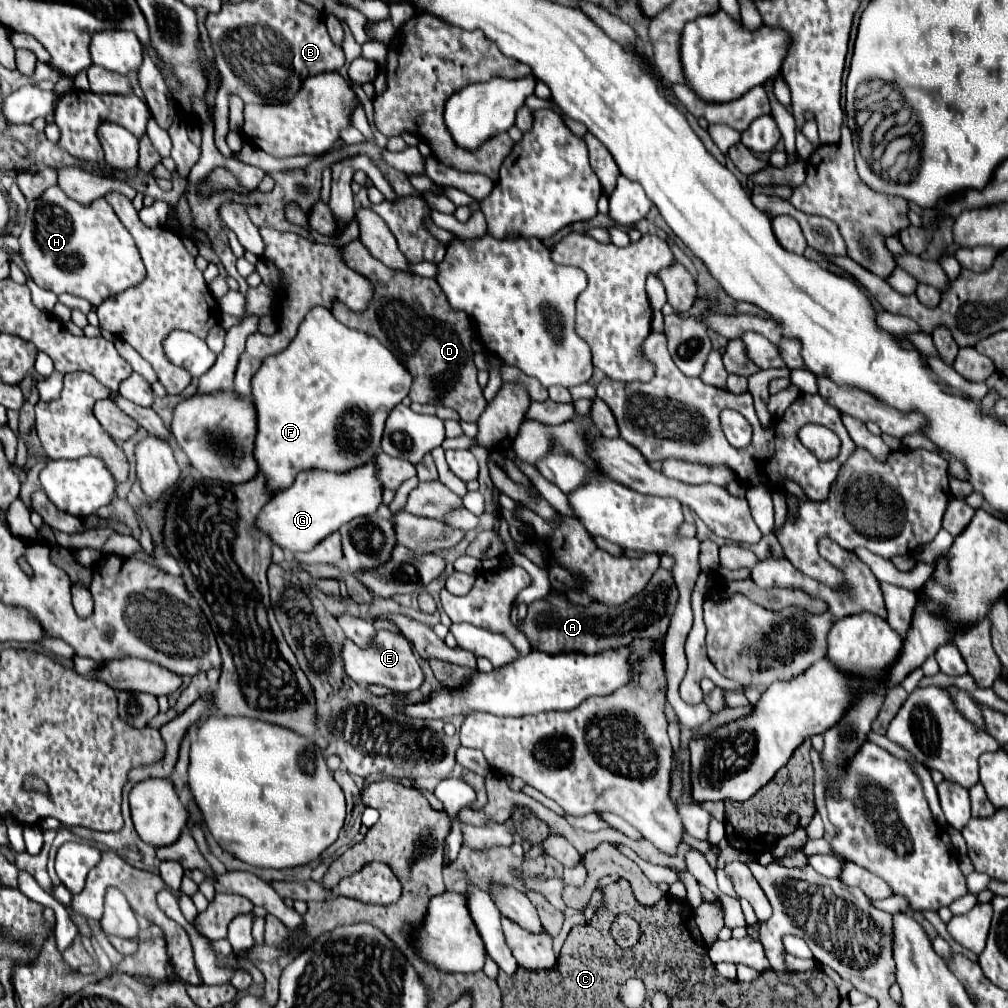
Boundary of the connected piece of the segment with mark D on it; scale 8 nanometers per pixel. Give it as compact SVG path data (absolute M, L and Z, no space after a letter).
M360 239L348 243L344 247L344 259L346 263L362 273L364 277L368 277L374 285L374 299L372 303L368 305L368 309L360 315L360 313L352 313L352 311L334 311L332 307L332 313L334 317L344 323L346 327L352 327L352 329L358 329L358 331L364 331L366 335L370 337L376 337L384 347L392 349L394 357L406 367L406 371L410 371L414 383L410 387L410 401L416 401L416 403L432 403L432 405L442 405L442 407L450 407L454 411L458 411L460 419L464 421L476 421L482 411L486 409L486 401L482 397L482 389L480 385L476 383L476 365L474 365L474 359L472 359L472 335L470 335L470 319L466 317L466 313L462 311L454 311L440 285L436 283L436 279L430 279L430 277L420 277L420 275L414 275L414 273L406 273L406 271L390 271L390 267L386 267L384 263L378 263L378 259L374 259L370 255L370 251L366 251L366 247L362 245Z

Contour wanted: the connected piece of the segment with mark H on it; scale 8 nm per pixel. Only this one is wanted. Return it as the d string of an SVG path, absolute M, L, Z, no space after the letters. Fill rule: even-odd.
M58 185L40 199L28 203L26 223L18 237L20 255L36 285L60 293L70 293L100 305L110 295L136 287L146 277L146 267L138 255L132 235L126 231L106 199L82 205L70 199Z

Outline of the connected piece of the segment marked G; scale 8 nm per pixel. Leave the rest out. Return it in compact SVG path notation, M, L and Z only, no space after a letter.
M374 461L346 471L346 473L330 473L330 471L300 471L294 483L276 493L266 507L258 513L254 521L254 529L262 531L274 545L288 549L290 553L312 551L322 539L338 531L344 523L360 515L374 515L378 505L382 503L382 483L376 479Z

